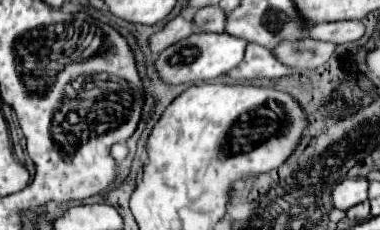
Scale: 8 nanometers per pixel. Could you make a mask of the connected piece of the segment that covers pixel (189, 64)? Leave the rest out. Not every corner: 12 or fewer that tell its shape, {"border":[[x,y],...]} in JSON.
{"border":[[196,32],[158,54],[164,84],[230,72],[246,40]]}

